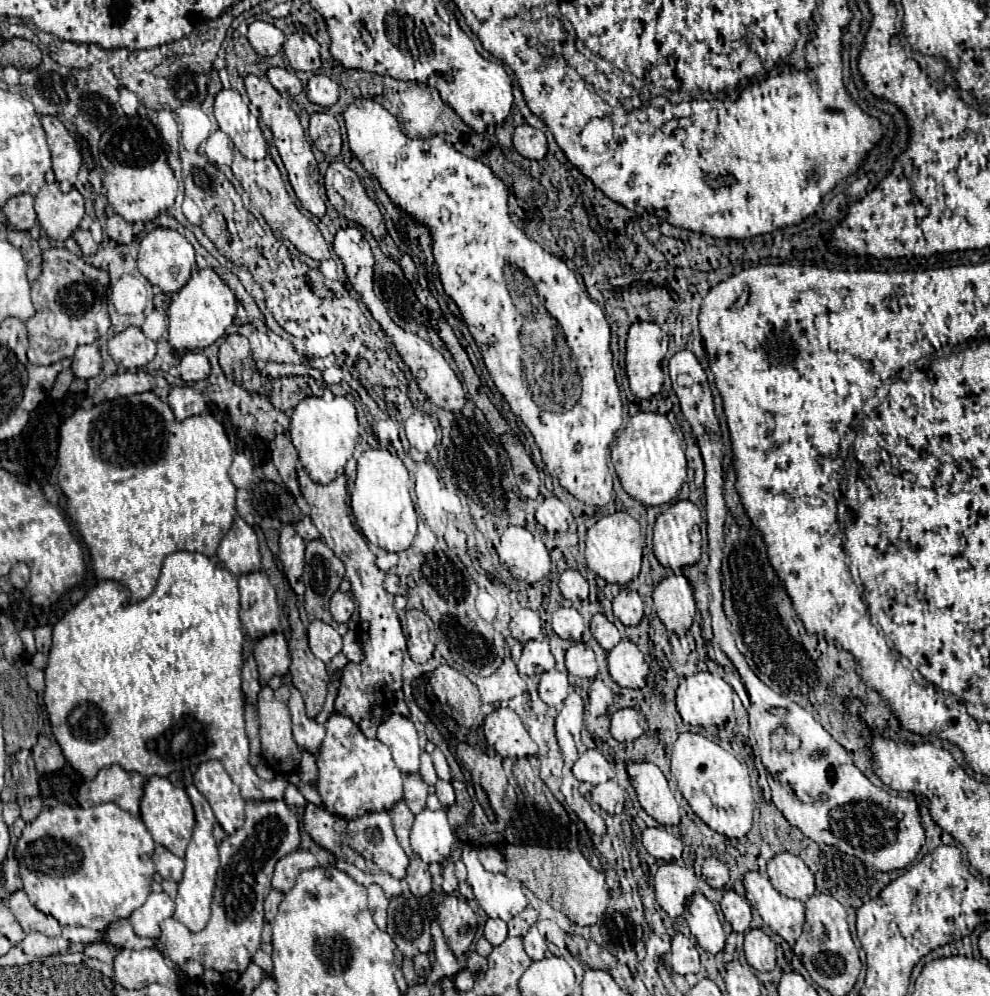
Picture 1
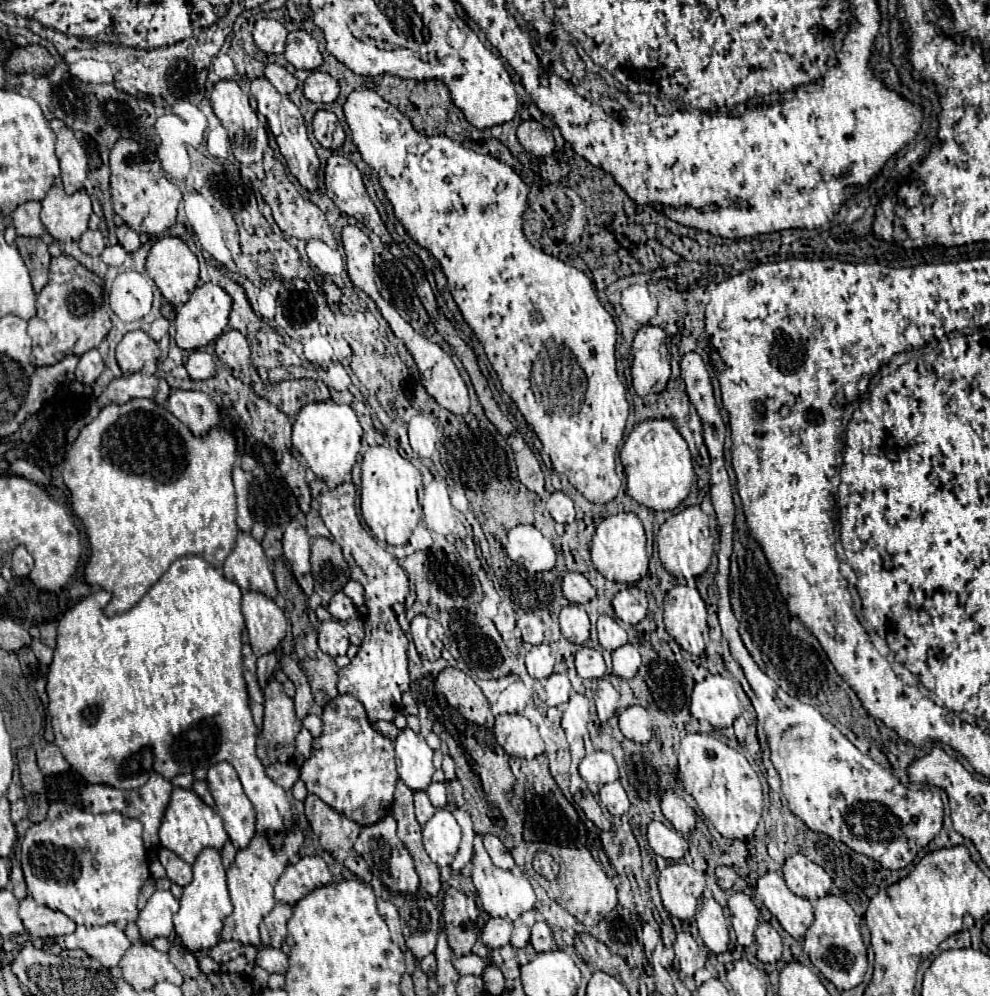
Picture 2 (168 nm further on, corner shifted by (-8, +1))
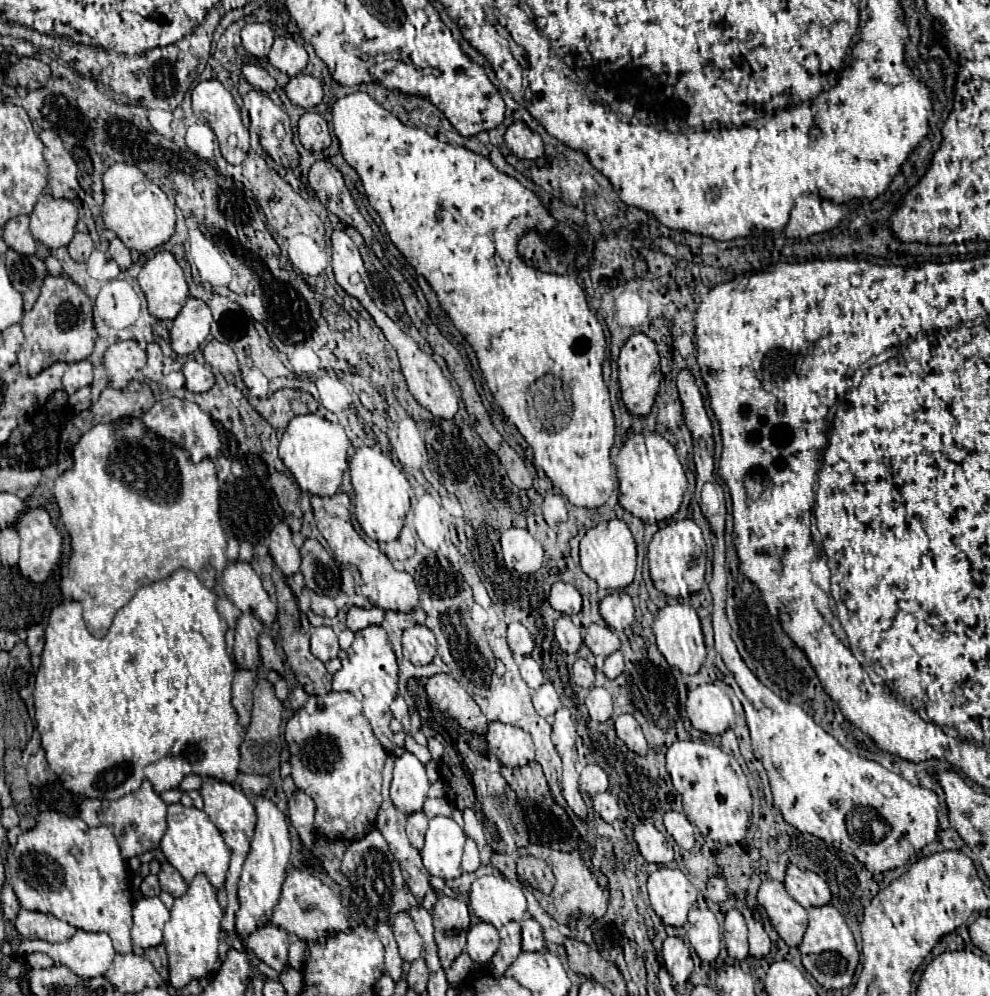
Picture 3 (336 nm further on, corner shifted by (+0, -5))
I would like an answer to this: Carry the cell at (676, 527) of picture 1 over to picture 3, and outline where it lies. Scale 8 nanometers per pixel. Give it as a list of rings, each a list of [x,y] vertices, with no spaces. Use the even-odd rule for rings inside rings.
[[[677,520],[677,522],[669,522],[667,526],[659,528],[649,544],[647,562],[649,562],[653,586],[665,596],[687,598],[699,592],[705,584],[705,566],[707,566],[701,528],[693,520]]]

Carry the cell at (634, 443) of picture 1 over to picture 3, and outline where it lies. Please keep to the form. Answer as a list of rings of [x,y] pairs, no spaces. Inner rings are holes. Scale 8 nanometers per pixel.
[[[635,434],[627,438],[617,460],[619,504],[643,522],[661,522],[671,518],[687,490],[687,476],[675,454],[675,448],[661,434]]]

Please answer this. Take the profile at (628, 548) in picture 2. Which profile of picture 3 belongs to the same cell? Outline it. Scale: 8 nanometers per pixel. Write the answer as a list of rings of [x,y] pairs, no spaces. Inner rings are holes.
[[[613,518],[609,522],[599,522],[581,540],[581,568],[583,572],[605,590],[623,590],[633,582],[635,576],[635,540],[625,522]]]

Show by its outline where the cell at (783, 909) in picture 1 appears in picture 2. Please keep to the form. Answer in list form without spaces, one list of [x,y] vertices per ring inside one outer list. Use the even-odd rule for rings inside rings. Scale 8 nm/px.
[[[767,872],[757,880],[755,896],[767,906],[767,910],[779,920],[785,932],[795,940],[801,940],[813,922],[813,906],[809,900],[793,894],[781,872]]]

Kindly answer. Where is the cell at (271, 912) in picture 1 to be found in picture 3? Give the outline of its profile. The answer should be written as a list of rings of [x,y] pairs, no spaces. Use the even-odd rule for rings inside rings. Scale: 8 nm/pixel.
[[[265,924],[255,934],[251,934],[251,938],[246,941],[246,948],[253,950],[265,964],[275,968],[277,972],[283,972],[289,966],[289,934],[273,924]]]

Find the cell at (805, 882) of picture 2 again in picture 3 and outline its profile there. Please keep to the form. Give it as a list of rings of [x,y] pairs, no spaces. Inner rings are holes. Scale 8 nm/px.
[[[793,864],[787,866],[785,888],[803,908],[825,906],[831,900],[831,890],[823,878],[809,870],[799,870]]]

